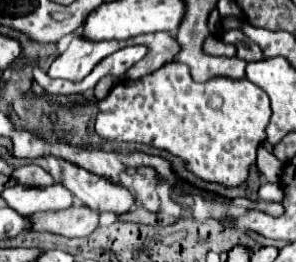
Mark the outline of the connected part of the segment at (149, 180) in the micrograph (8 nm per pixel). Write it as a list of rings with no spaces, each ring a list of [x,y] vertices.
[[[139,168],[129,170],[129,176],[131,176],[131,190],[143,202],[143,206],[153,214],[161,212],[161,198],[157,194],[157,186],[161,184],[159,174],[151,168]]]

